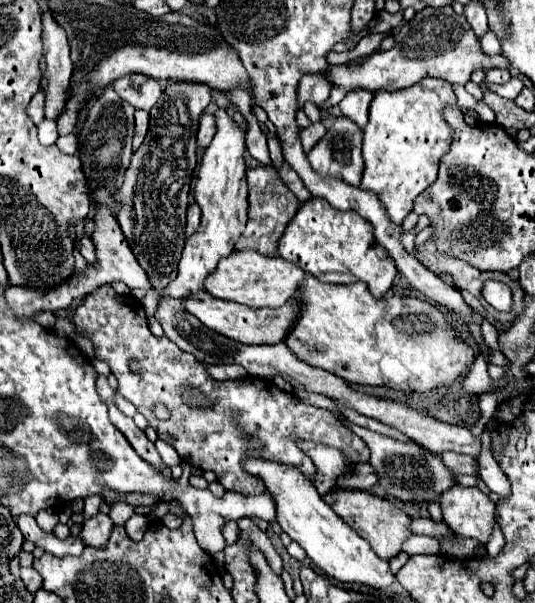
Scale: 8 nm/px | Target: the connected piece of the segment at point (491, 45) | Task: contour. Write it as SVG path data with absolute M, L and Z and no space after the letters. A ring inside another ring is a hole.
M488 30L487 34L480 40L483 52L488 56L494 56L501 52L500 42L492 32Z

